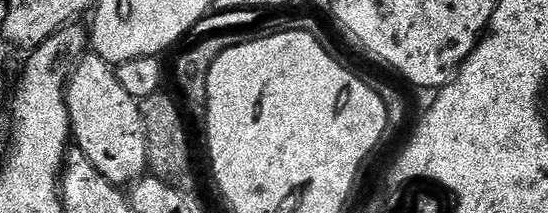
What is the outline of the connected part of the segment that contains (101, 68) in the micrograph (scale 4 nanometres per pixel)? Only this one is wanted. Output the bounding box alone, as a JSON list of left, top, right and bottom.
[67,55,148,186]

